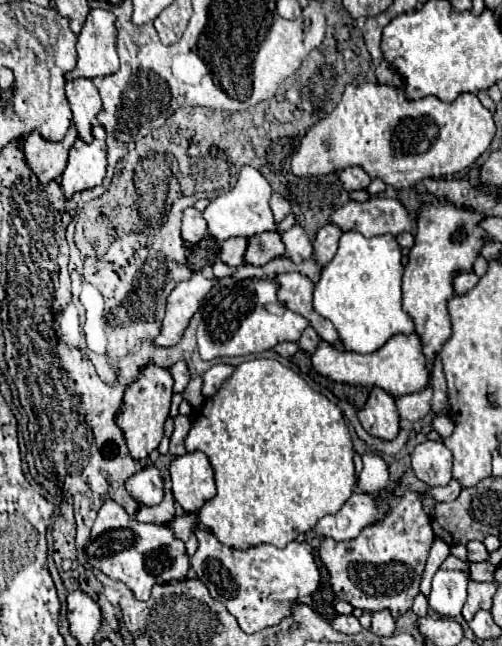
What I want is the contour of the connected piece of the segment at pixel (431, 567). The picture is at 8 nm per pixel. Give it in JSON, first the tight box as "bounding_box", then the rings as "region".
{"bounding_box":[421,540,449,596],"region":[[[435,540],[431,550],[429,550],[429,556],[427,556],[427,564],[425,564],[425,570],[423,570],[423,576],[421,576],[421,592],[425,596],[429,596],[429,590],[431,590],[431,578],[433,574],[439,570],[441,562],[449,556],[449,546],[443,542],[443,540]]]}

